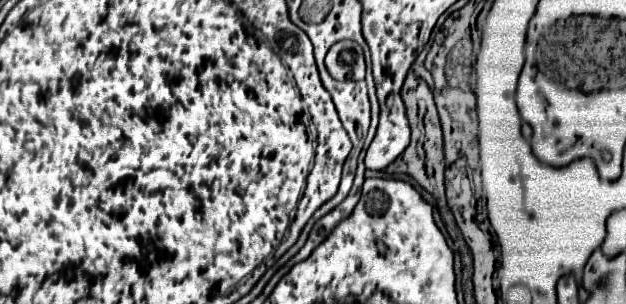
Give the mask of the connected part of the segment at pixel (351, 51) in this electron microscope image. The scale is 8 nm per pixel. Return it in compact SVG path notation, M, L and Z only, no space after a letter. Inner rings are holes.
M353 40L333 44L327 52L325 66L335 80L365 80L363 50Z

